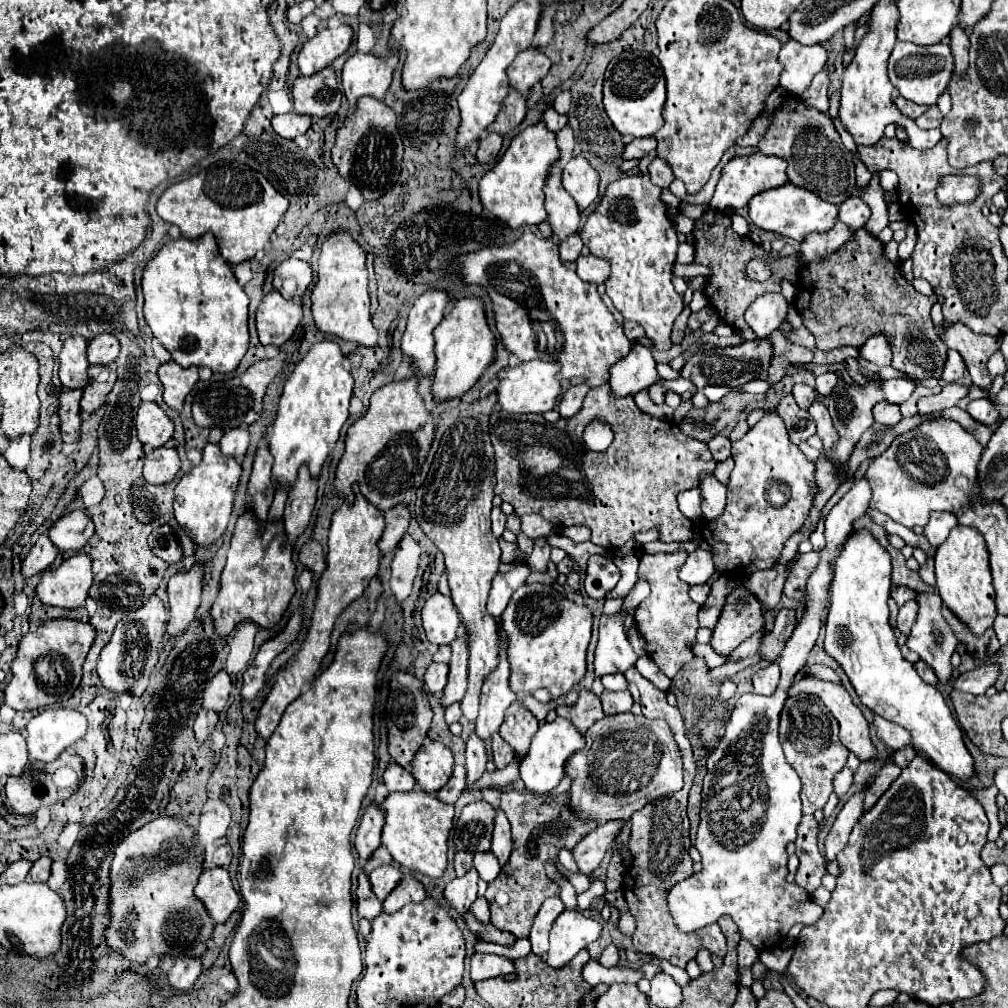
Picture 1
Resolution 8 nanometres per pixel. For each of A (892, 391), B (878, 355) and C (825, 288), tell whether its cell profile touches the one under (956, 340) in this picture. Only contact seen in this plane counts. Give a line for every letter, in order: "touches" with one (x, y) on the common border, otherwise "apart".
A: apart
B: apart
C: touches (942, 341)

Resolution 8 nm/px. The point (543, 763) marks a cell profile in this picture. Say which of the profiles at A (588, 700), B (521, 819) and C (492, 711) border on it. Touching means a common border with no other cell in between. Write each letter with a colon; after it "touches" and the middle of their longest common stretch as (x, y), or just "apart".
A: touches (572, 723)
B: touches (536, 793)
C: apart

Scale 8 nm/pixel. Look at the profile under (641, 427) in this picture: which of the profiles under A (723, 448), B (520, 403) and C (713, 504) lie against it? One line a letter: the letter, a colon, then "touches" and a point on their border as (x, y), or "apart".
A: touches (711, 452)
B: touches (519, 413)
C: touches (701, 474)

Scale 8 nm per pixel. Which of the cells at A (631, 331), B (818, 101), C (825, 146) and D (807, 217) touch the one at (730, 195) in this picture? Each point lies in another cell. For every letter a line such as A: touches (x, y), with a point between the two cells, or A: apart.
A: apart
B: apart
C: touches (780, 158)
D: touches (765, 190)

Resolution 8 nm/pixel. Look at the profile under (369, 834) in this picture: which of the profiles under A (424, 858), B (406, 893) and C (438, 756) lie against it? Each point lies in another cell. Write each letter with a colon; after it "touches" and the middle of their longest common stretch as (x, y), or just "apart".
A: touches (383, 822)
B: apart
C: apart

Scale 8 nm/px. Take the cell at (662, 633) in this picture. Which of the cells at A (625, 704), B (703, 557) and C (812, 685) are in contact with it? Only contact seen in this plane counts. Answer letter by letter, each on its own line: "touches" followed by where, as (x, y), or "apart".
A: apart
B: touches (678, 573)
C: apart

